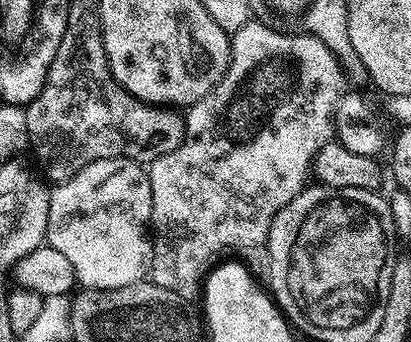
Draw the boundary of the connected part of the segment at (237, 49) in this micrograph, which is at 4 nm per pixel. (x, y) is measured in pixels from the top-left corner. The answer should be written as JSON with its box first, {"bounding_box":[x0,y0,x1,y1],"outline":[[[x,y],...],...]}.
{"bounding_box":[147,20,346,300],"outline":[[[250,20],[246,24],[242,24],[242,28],[238,28],[235,34],[231,35],[230,45],[228,48],[228,67],[226,68],[223,76],[218,80],[216,87],[206,96],[202,96],[202,100],[198,100],[190,107],[187,107],[186,117],[184,120],[184,139],[182,144],[178,144],[178,148],[174,148],[170,152],[166,152],[162,156],[158,156],[154,161],[147,167],[148,179],[150,180],[150,196],[152,197],[152,221],[150,223],[150,237],[152,240],[152,260],[150,263],[150,280],[154,284],[158,284],[158,288],[170,288],[170,292],[178,292],[178,296],[189,300],[196,300],[201,297],[205,281],[209,274],[212,273],[213,269],[220,265],[221,262],[225,261],[229,256],[239,256],[241,252],[247,247],[267,246],[268,244],[268,233],[270,228],[274,224],[274,216],[278,216],[278,212],[282,212],[282,208],[286,208],[286,204],[290,204],[290,200],[294,200],[294,196],[298,196],[301,190],[305,189],[306,181],[304,180],[309,176],[310,165],[312,159],[316,157],[316,154],[321,150],[322,147],[327,144],[333,137],[334,131],[332,128],[332,109],[336,106],[337,100],[341,94],[345,93],[346,83],[345,75],[342,73],[340,68],[340,62],[332,55],[330,50],[326,48],[326,44],[322,44],[322,40],[318,40],[314,36],[309,34],[289,34],[279,28],[273,28],[271,30],[269,23],[264,20]]]}

